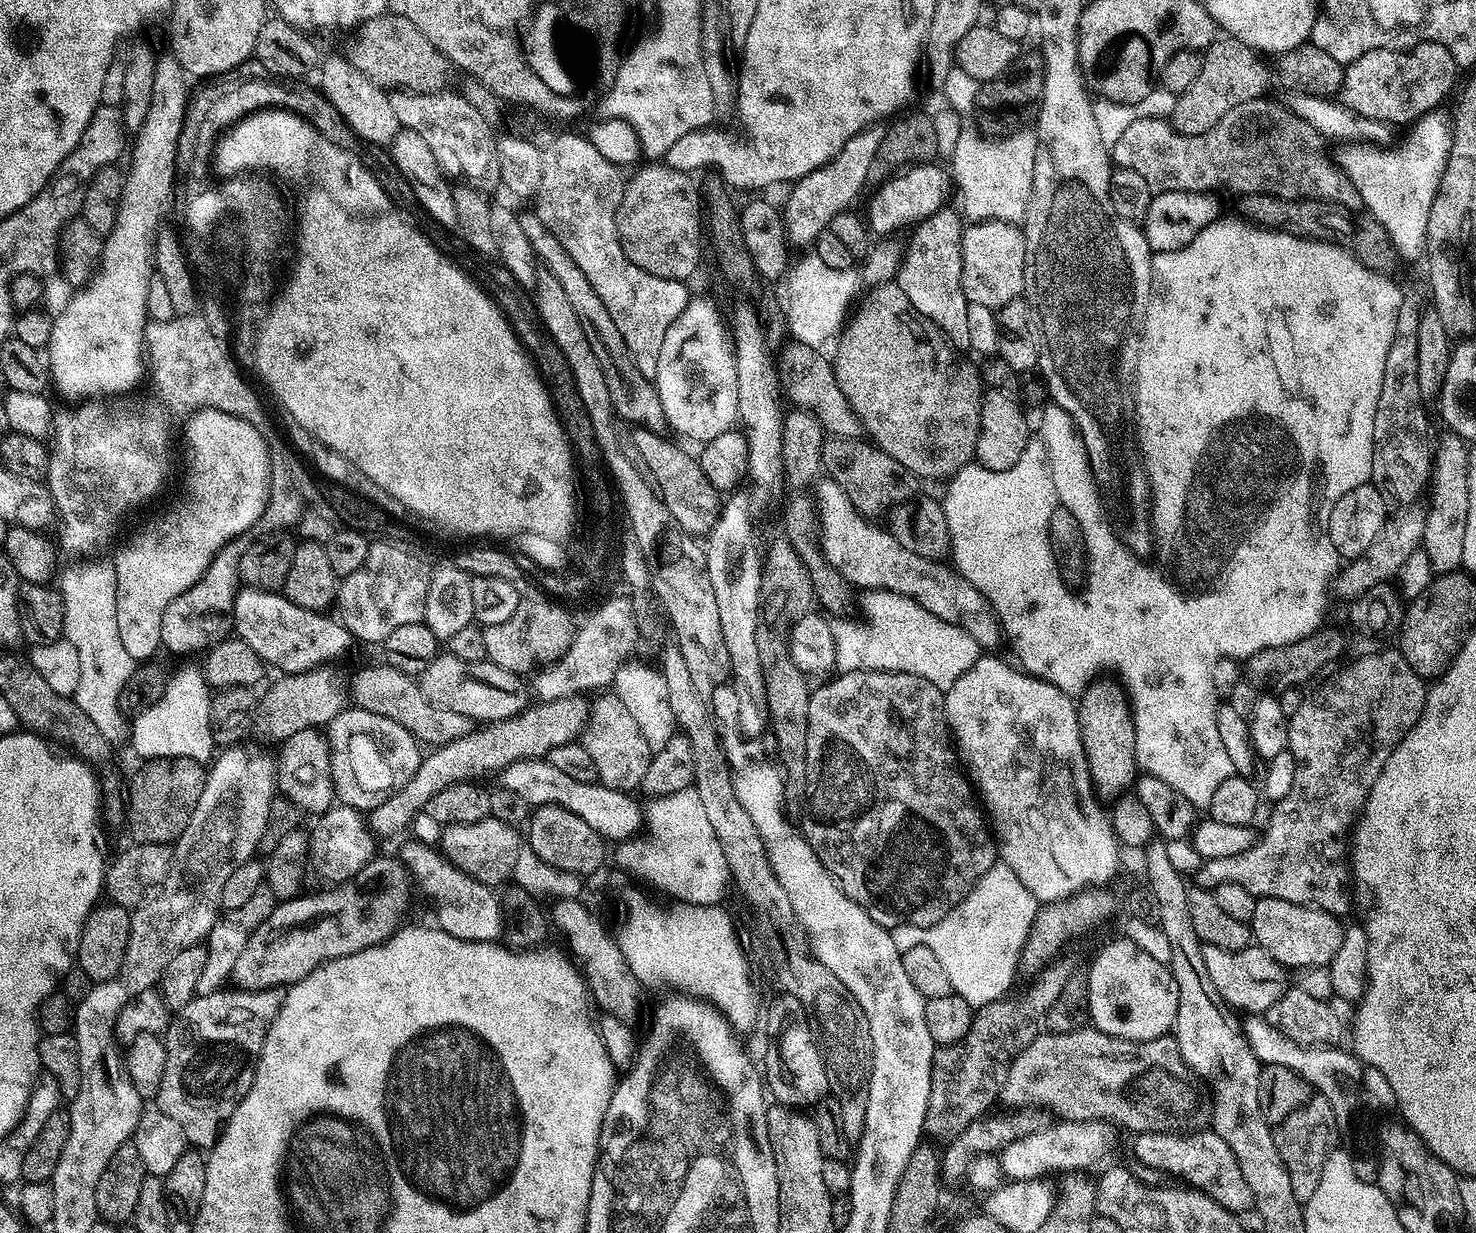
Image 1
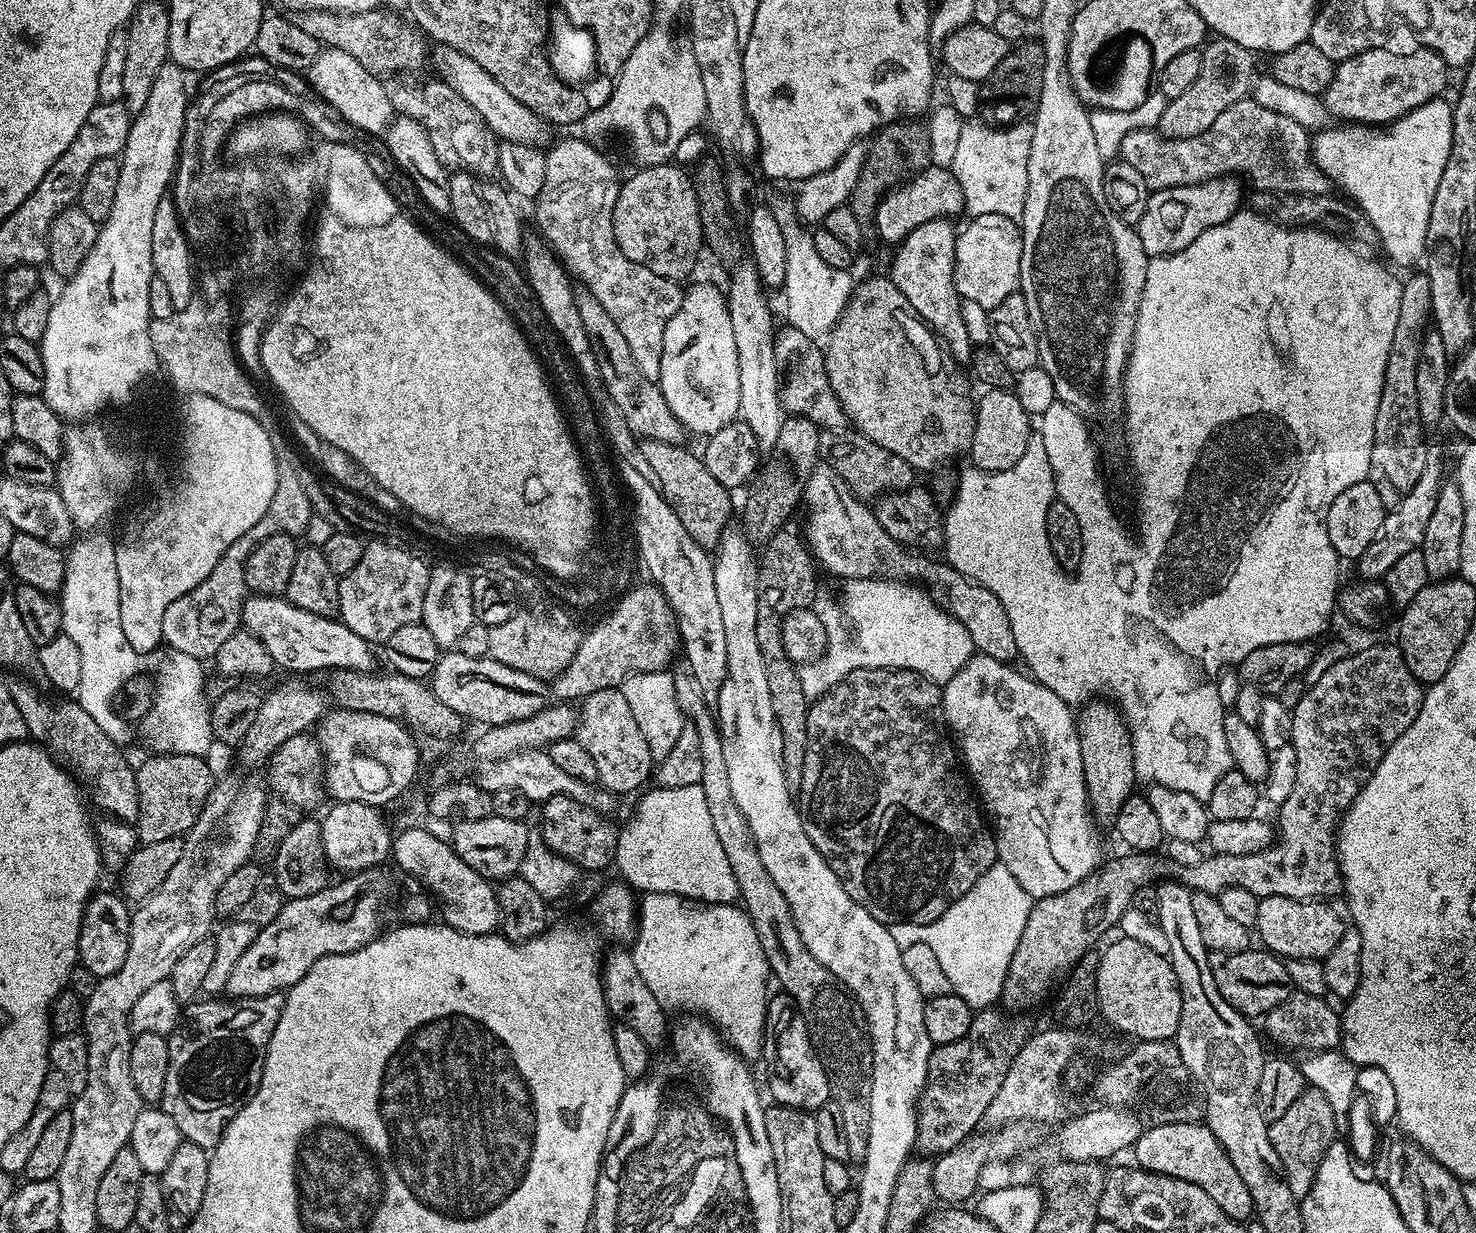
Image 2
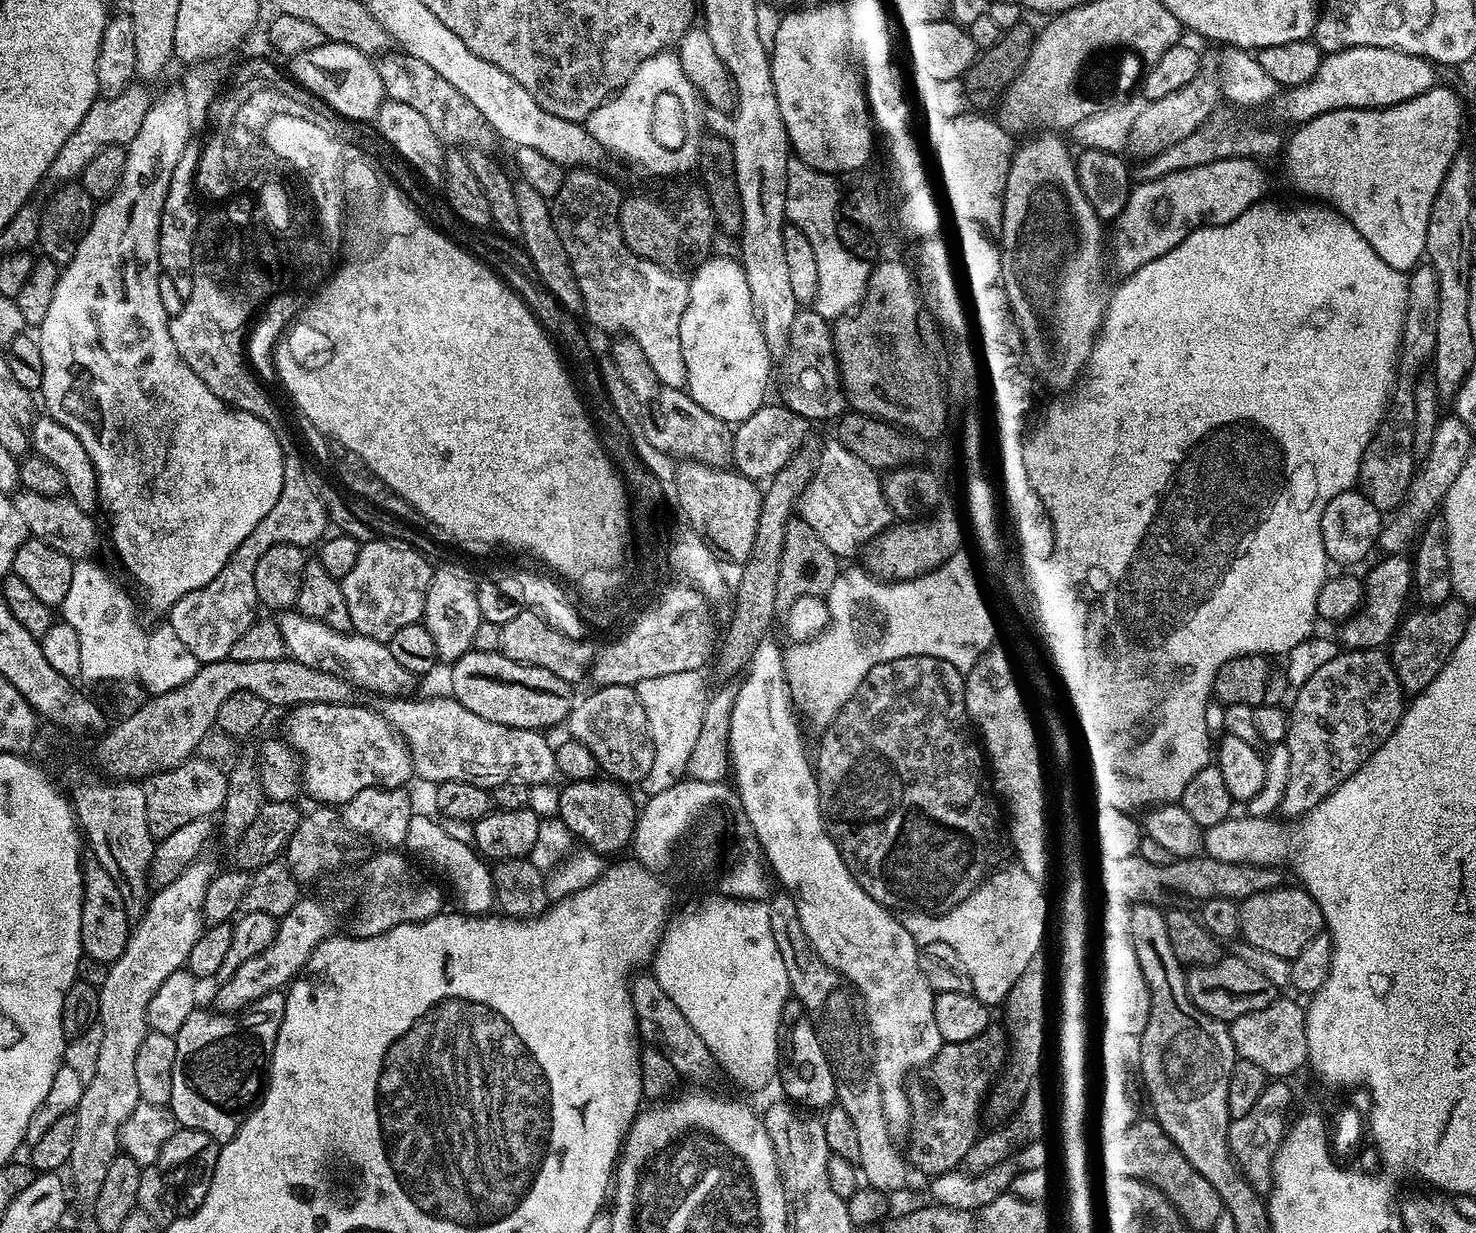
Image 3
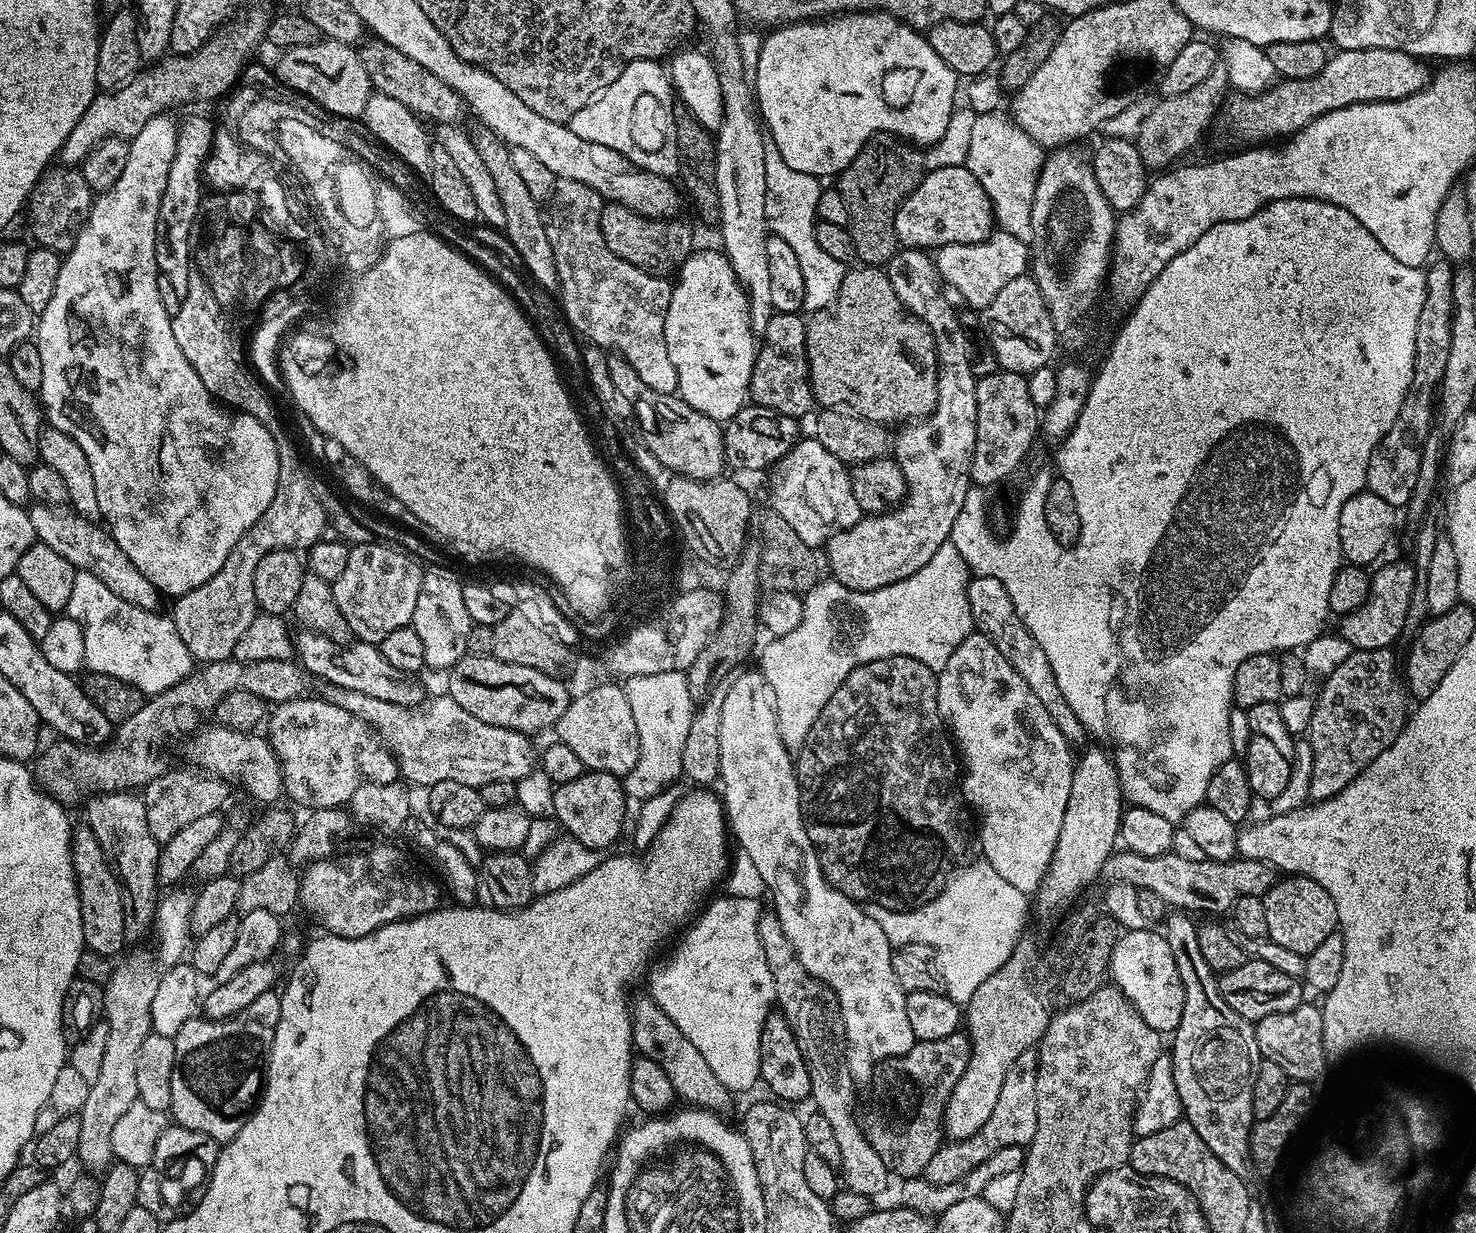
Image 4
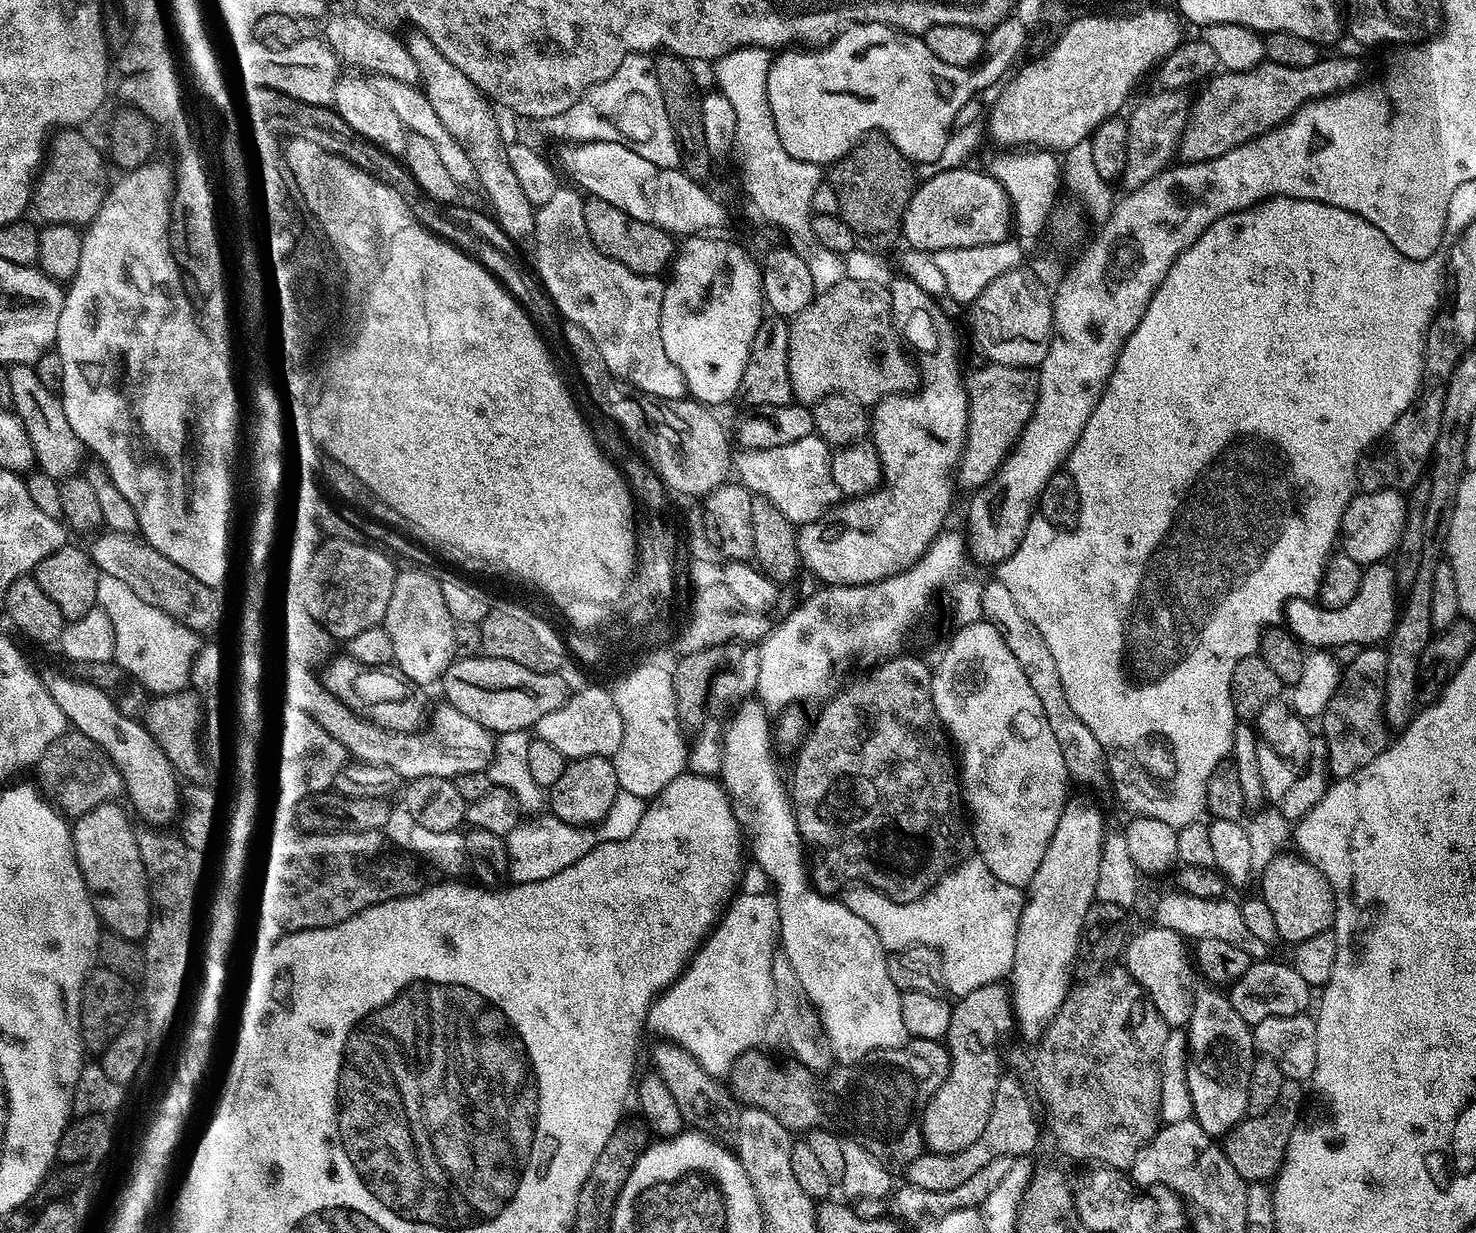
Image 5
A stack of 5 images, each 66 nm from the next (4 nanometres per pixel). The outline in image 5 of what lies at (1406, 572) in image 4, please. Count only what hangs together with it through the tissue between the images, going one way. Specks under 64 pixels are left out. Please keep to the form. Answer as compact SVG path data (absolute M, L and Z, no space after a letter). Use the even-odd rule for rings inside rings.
M1391 563L1369 564L1364 568L1358 594L1354 594L1354 599L1346 602L1346 606L1322 608L1312 600L1289 600L1285 609L1287 631L1301 645L1312 650L1333 650L1350 643L1361 646L1379 645L1388 640L1395 628L1398 617L1396 588L1398 589L1396 570Z

